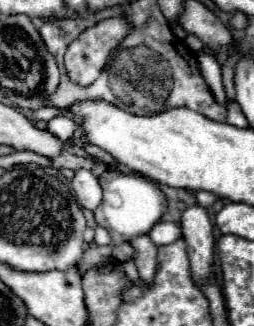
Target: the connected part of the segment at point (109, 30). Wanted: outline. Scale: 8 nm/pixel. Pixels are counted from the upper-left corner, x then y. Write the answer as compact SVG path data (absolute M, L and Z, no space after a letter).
M109 18L93 28L87 28L83 36L71 42L65 56L65 68L73 82L91 84L105 68L111 50L125 38L129 24L121 18Z

